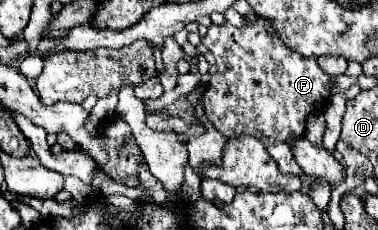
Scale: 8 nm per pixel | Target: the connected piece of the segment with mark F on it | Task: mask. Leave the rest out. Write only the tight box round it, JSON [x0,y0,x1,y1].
[201,16,333,177]

